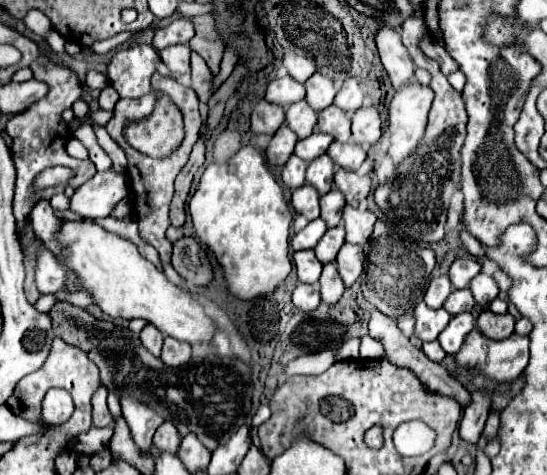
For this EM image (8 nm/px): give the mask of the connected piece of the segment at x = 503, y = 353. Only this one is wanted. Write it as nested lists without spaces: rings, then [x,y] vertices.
[[[473,329],[467,335],[467,339],[465,339],[461,351],[455,355],[455,359],[461,367],[473,367],[475,371],[479,371],[495,381],[513,381],[525,371],[525,367],[529,363],[529,337],[513,333],[511,337],[507,337],[503,341],[493,341],[493,339],[487,339],[485,335],[481,335],[479,329]]]

